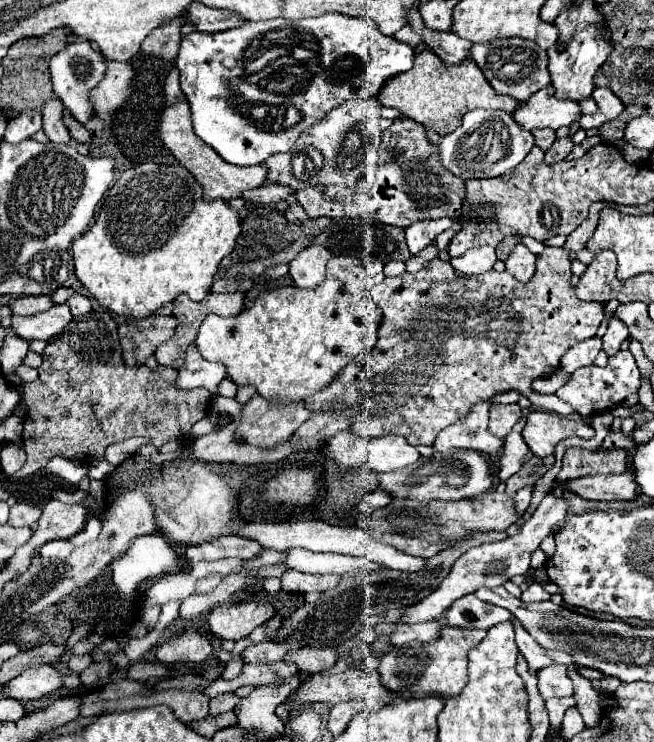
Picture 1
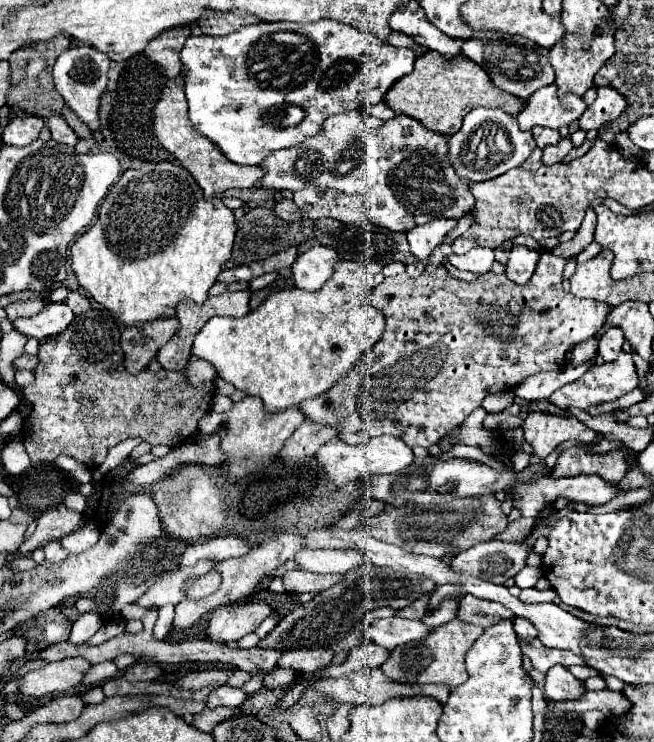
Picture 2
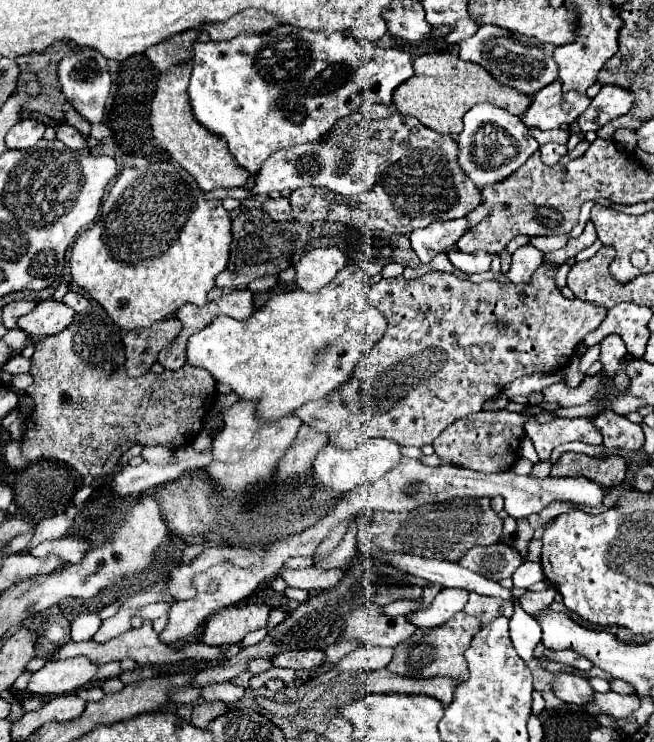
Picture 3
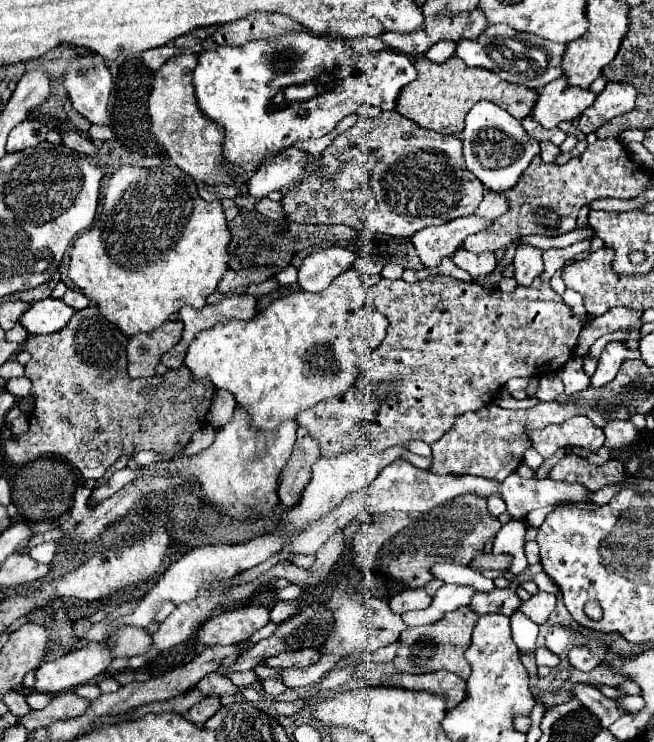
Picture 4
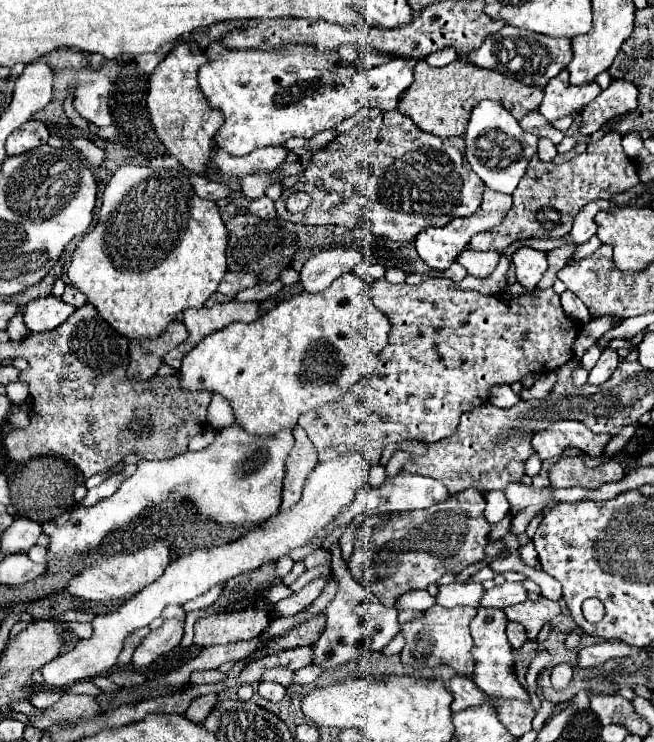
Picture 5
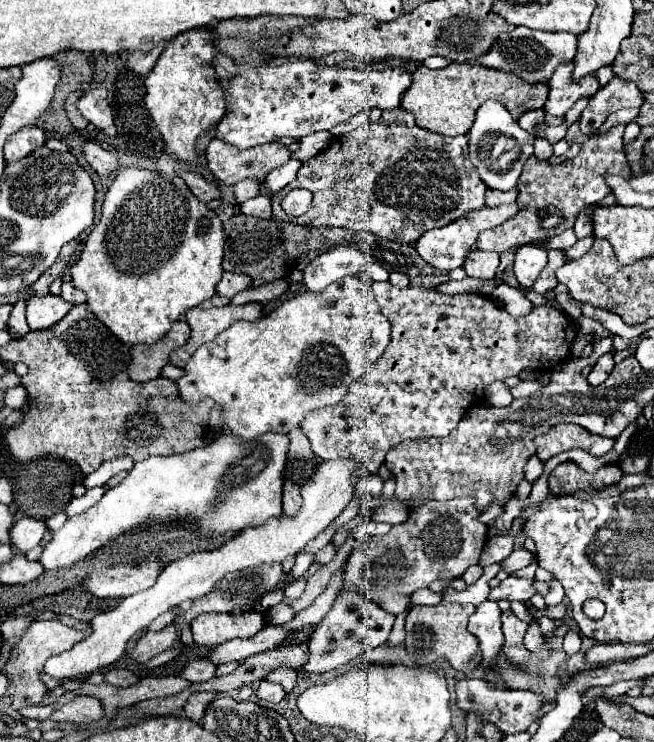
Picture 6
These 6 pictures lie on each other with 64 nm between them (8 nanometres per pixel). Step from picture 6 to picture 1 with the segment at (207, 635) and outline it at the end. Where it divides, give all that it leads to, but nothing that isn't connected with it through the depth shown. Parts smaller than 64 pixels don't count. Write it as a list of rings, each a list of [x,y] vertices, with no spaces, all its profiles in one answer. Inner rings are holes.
[[[240,602],[240,604],[222,604],[210,612],[208,626],[214,636],[220,640],[240,640],[246,638],[254,628],[268,622],[274,616],[270,604],[260,602]]]

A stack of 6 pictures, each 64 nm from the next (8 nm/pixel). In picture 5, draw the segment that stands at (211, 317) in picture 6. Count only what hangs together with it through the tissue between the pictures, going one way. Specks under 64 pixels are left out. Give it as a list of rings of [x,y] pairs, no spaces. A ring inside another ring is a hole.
[[[230,300],[226,304],[214,304],[212,308],[188,308],[184,312],[184,324],[188,328],[188,338],[164,356],[164,364],[172,366],[174,370],[180,368],[182,358],[208,334],[226,328],[232,322],[254,322],[260,314],[258,302],[236,302]]]

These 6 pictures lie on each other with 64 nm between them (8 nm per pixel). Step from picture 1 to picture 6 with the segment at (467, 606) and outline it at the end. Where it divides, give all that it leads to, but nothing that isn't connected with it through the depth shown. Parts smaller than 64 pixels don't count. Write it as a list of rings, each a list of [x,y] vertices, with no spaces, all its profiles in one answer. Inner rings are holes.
[[[508,576],[506,580],[500,582],[498,588],[494,588],[490,592],[490,600],[518,600],[518,602],[528,602],[532,596],[536,594],[534,588],[534,580],[526,580],[526,578],[518,578],[518,576]]]

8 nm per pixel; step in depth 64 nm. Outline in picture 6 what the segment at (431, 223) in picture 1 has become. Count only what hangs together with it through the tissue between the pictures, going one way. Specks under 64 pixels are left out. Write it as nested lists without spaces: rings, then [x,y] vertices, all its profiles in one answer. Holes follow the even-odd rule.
[[[518,200],[510,202],[510,204],[500,204],[500,206],[494,206],[494,208],[480,208],[480,210],[474,210],[462,218],[458,218],[456,222],[444,226],[444,228],[436,228],[436,230],[430,230],[428,234],[424,234],[424,238],[420,238],[420,242],[416,242],[416,250],[418,254],[436,270],[454,270],[458,266],[464,264],[466,256],[472,252],[472,248],[476,246],[478,242],[478,236],[480,232],[488,230],[488,228],[494,228],[498,224],[502,224],[504,220],[508,220],[512,214],[516,214],[520,210],[520,204]]]

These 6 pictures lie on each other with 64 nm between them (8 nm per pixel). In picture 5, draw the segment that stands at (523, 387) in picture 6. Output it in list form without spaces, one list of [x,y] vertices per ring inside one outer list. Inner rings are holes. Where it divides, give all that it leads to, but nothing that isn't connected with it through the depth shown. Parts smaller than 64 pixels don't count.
[[[542,374],[530,388],[522,388],[520,396],[526,396],[526,398],[546,398],[548,390],[552,390],[552,382],[556,382],[556,374]]]

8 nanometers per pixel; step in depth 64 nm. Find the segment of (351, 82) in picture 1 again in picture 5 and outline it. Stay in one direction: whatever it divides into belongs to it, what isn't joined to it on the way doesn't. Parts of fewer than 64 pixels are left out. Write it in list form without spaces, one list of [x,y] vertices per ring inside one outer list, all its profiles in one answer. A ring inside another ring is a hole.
[[[286,46],[284,50],[270,52],[228,50],[208,60],[198,72],[200,88],[210,106],[224,114],[224,124],[214,140],[232,156],[244,156],[264,146],[282,146],[294,136],[310,138],[336,124],[337,136],[350,132],[358,124],[374,119],[369,117],[370,108],[366,106],[396,110],[400,96],[412,80],[412,68],[404,58],[392,58],[382,66],[366,70],[342,62],[334,50],[316,54],[314,46]],[[292,86],[304,86],[298,100],[292,100]]]

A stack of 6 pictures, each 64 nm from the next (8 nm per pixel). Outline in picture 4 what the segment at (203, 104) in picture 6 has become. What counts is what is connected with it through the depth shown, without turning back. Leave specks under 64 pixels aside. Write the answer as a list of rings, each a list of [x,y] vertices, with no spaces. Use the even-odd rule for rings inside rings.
[[[182,50],[174,54],[156,74],[152,82],[152,92],[148,98],[148,112],[152,122],[152,134],[158,142],[166,148],[172,162],[190,174],[194,180],[204,184],[230,184],[234,176],[228,176],[222,170],[224,156],[222,156],[222,130],[220,124],[212,122],[202,114],[196,102],[194,86],[192,86],[192,72],[198,64],[198,54],[194,50]]]

